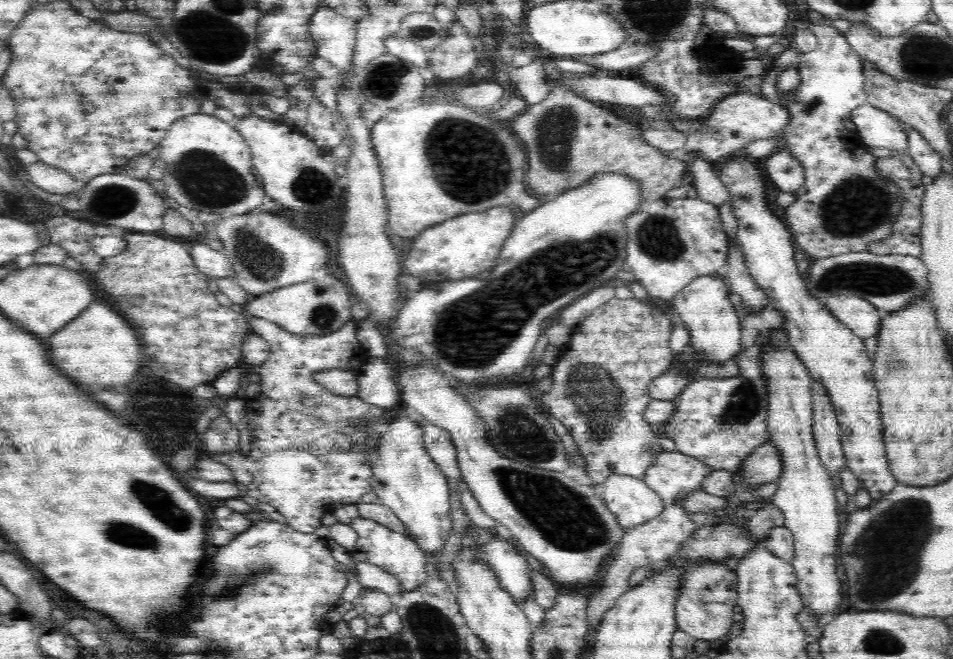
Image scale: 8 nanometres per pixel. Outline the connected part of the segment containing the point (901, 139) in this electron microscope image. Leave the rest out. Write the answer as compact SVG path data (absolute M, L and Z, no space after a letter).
M870 104L858 106L850 116L862 144L898 152L908 149L908 126L895 116Z

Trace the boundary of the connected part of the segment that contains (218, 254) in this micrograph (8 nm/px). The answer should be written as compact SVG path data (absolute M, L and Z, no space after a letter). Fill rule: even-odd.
M192 244L191 257L194 261L194 267L208 278L233 278L234 271L228 257L223 251L213 250L208 244Z

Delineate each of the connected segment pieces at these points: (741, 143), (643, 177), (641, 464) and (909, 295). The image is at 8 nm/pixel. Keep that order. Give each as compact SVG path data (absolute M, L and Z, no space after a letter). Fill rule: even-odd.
M738 90L732 95L715 104L705 118L703 129L690 131L684 142L688 152L701 153L702 158L709 162L720 162L735 153L741 153L748 144L756 140L768 140L779 137L782 139L783 130L789 123L789 114L783 107L758 96L758 91L744 92Z
M551 80L548 96L536 104L526 104L525 112L507 122L528 148L528 184L548 200L565 190L587 183L602 173L626 175L640 181L642 195L648 201L664 197L675 186L689 184L687 162L663 155L660 148L643 140L646 124L620 118L613 107L590 102Z
M634 297L629 300L612 298L594 310L590 318L574 328L570 348L558 356L558 364L554 366L550 390L539 393L542 406L550 416L557 418L566 426L576 442L580 456L586 462L585 473L590 478L590 486L604 484L612 474L626 474L644 480L644 472L656 460L658 454L665 450L660 445L661 427L648 423L644 419L644 411L648 409L651 396L648 388L654 378L675 366L674 353L669 345L673 330L672 319L660 308L651 305L650 301L638 301Z
M869 250L848 252L830 258L812 261L808 274L808 294L818 302L826 304L830 297L860 297L882 311L903 309L916 298L924 298L930 293L928 269L918 256L884 254L876 256Z

